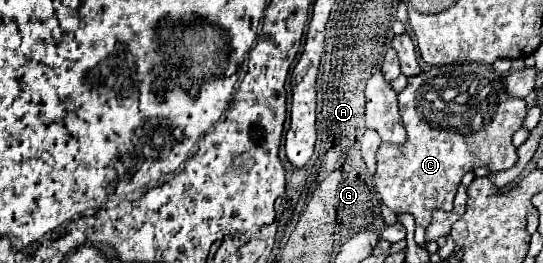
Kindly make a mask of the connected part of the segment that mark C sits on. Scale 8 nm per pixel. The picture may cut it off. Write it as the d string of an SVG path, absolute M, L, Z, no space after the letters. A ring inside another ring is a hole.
M450 64L440 68L430 68L420 72L418 76L408 78L408 86L398 94L400 116L404 128L408 132L408 140L404 144L388 144L382 142L376 154L376 190L382 202L392 212L408 212L416 218L416 224L428 226L432 218L432 210L452 210L452 202L460 180L466 172L474 172L476 168L488 168L490 172L512 168L516 162L516 148L512 146L512 134L522 126L526 118L526 102L518 98L504 96L502 74L498 74L492 66L484 64ZM428 88L468 88L468 102L458 104L454 100L444 100L440 92Z

